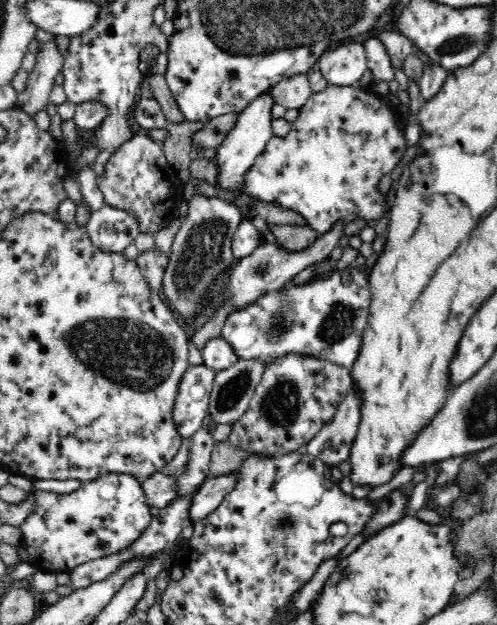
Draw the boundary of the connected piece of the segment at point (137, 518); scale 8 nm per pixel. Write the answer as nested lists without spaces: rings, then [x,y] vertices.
[[[106,474],[82,484],[78,490],[60,494],[33,489],[33,505],[27,518],[18,526],[21,533],[19,549],[35,571],[42,573],[68,572],[77,565],[125,550],[146,529],[153,517],[147,504],[141,480],[128,474]]]

